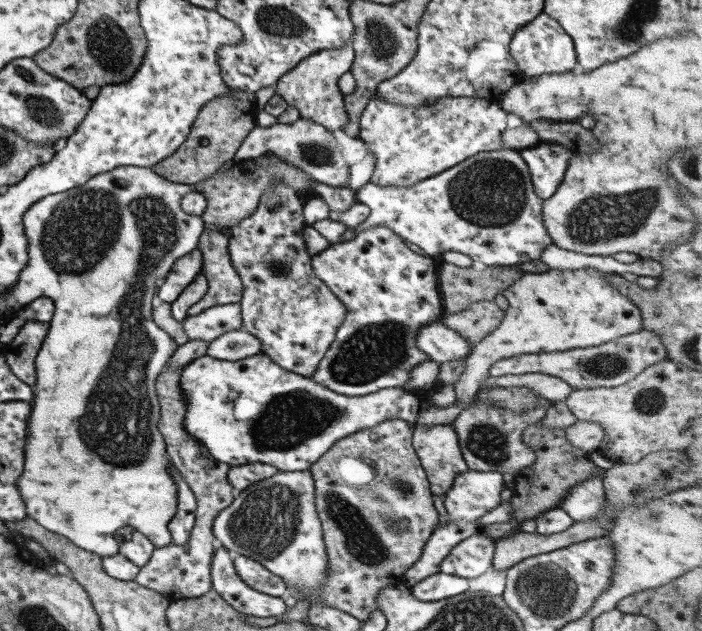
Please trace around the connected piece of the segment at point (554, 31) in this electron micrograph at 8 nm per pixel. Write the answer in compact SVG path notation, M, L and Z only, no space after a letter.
M544 12L514 33L510 44L510 53L521 74L525 77L568 72L578 68L571 36L560 26L557 20L549 17Z

